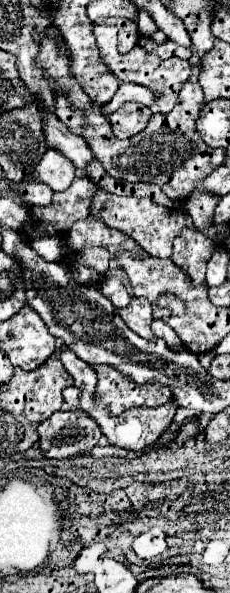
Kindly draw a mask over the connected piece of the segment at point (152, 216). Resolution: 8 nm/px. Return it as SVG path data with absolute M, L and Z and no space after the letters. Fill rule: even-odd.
M102 187L96 189L96 195L90 203L90 215L104 221L108 227L122 229L128 237L132 237L144 251L154 257L170 257L172 255L172 241L180 233L180 229L192 227L190 217L182 215L178 209L168 209L162 205L152 203L150 199L136 199L136 197L116 197Z

